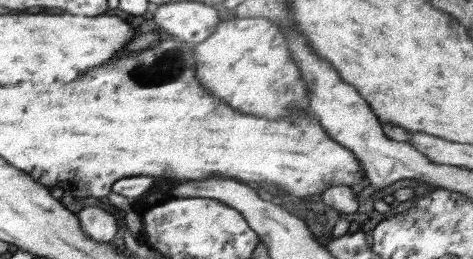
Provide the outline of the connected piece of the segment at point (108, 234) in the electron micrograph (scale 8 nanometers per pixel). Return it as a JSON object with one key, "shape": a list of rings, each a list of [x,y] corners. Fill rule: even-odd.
{"shape":[[[98,206],[84,207],[76,214],[76,217],[80,230],[98,243],[109,242],[119,228],[112,214]]]}

